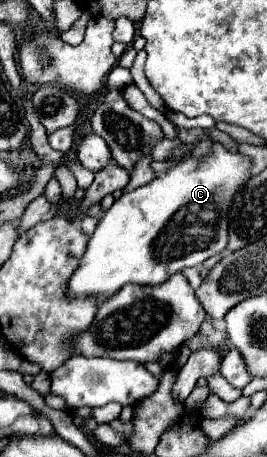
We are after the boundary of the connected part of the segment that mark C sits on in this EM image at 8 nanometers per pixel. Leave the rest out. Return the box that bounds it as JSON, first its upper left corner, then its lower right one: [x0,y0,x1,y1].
[69,142,251,296]

